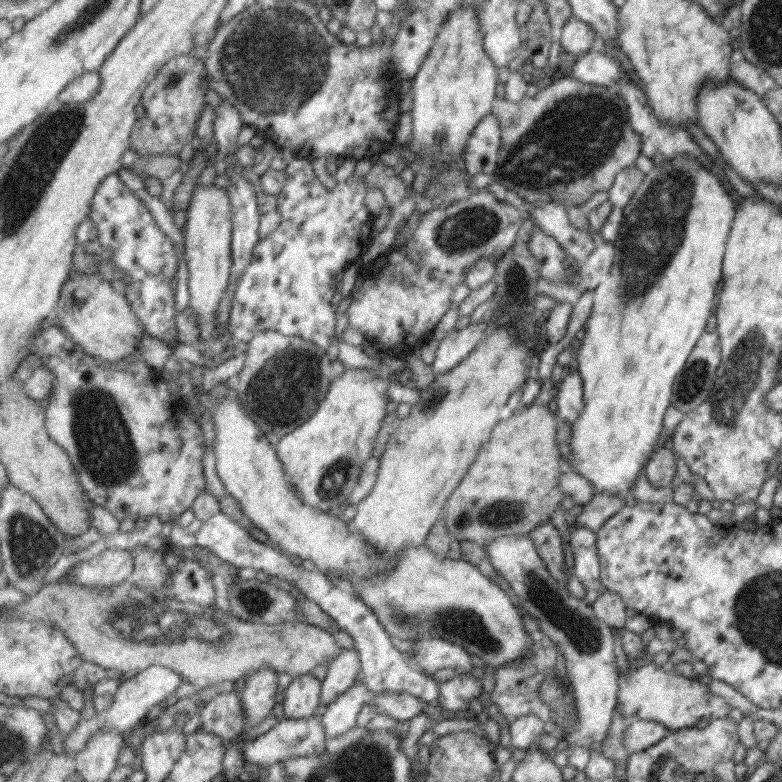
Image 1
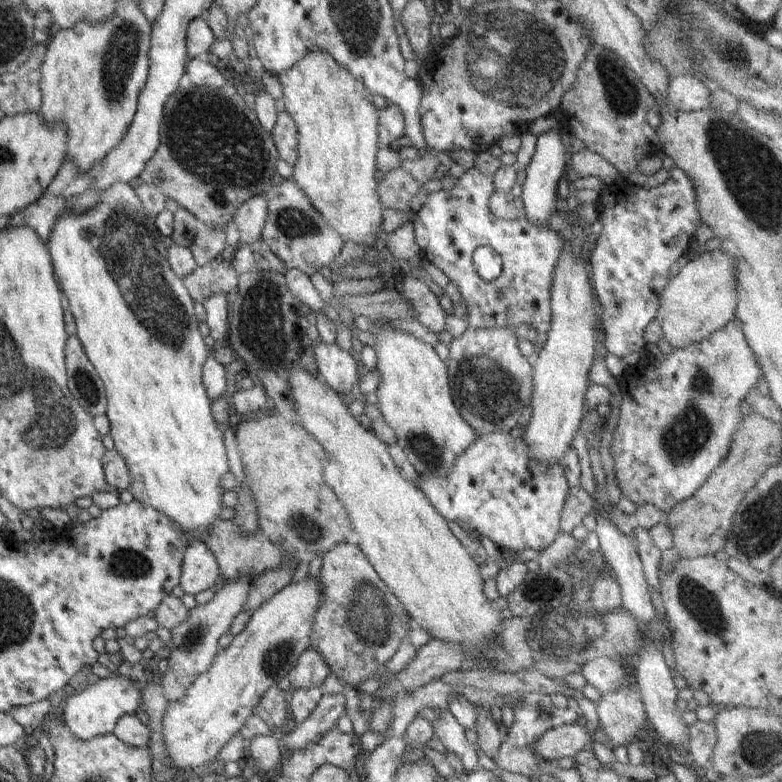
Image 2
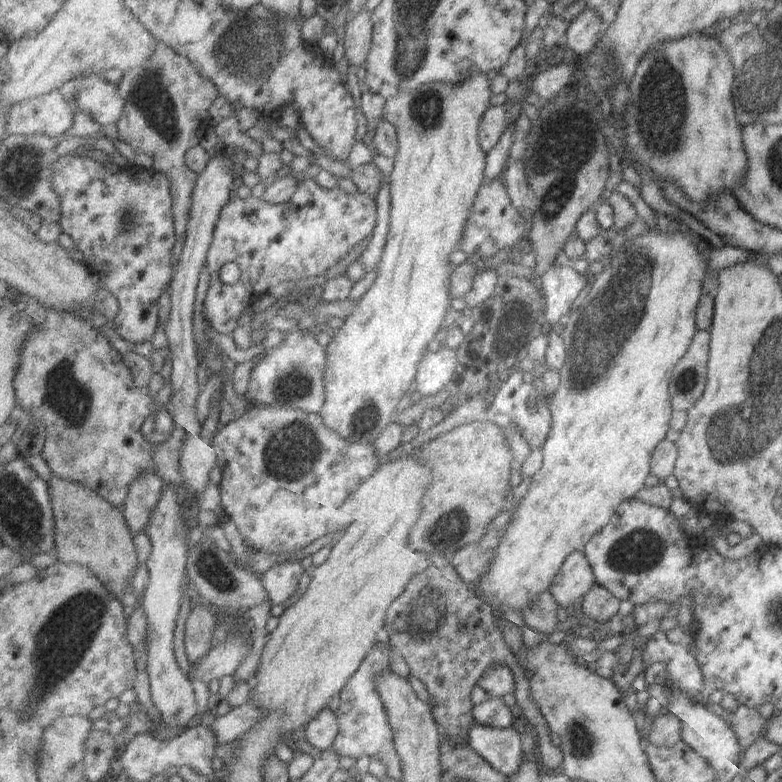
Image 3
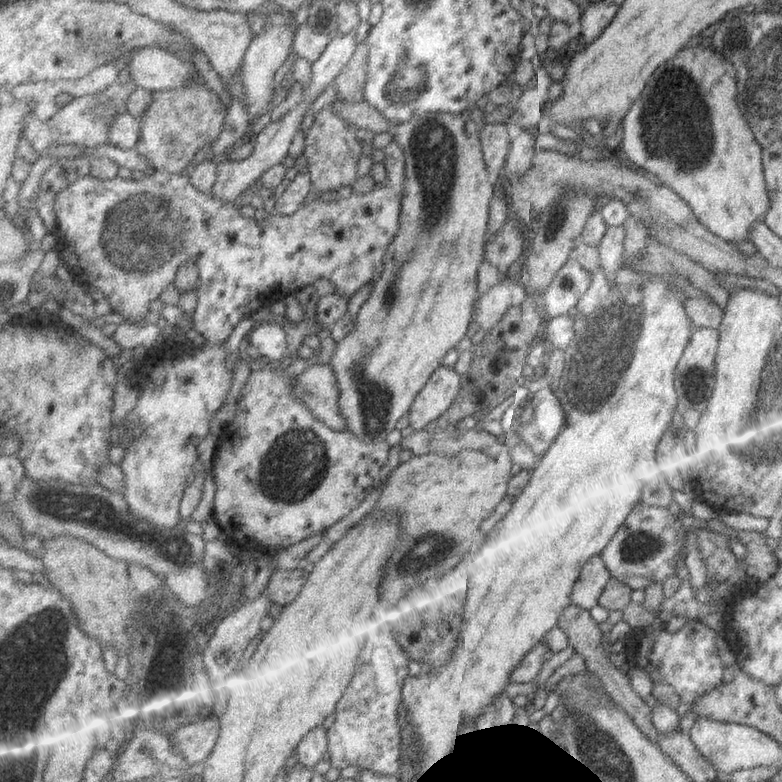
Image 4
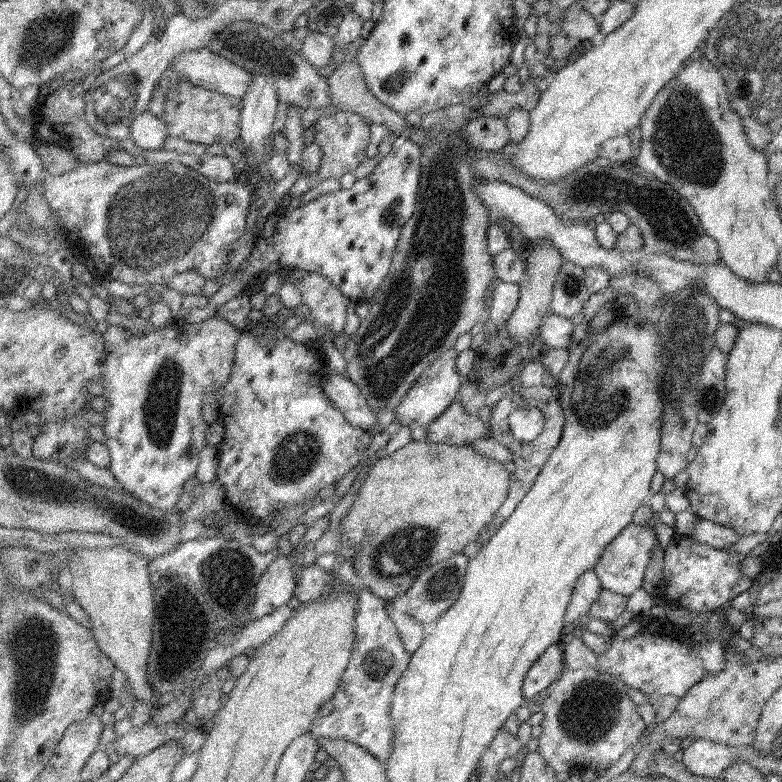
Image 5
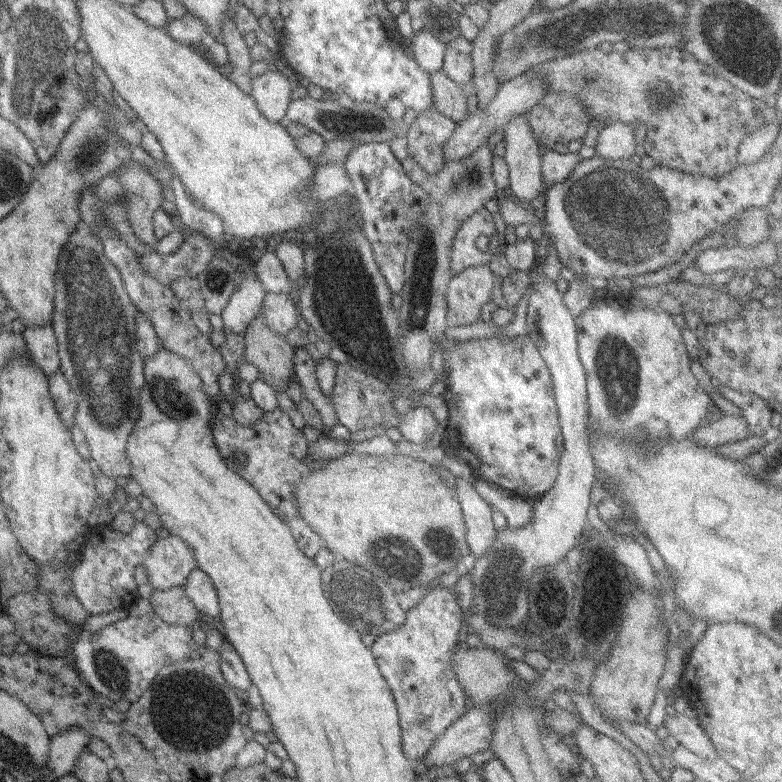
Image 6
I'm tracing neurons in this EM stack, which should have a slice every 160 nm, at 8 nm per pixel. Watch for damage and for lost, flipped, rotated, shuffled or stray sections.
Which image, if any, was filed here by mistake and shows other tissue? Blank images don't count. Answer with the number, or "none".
none

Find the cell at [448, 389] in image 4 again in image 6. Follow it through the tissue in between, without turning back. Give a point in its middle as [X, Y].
[359, 401]

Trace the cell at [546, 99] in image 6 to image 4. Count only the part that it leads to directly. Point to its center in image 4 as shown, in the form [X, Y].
[179, 123]

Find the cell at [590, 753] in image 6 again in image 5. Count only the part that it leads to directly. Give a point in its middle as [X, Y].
[152, 775]

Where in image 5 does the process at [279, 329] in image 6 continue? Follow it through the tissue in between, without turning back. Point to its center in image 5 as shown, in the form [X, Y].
[506, 298]

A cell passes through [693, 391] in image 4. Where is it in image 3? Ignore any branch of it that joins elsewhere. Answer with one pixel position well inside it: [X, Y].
[688, 380]

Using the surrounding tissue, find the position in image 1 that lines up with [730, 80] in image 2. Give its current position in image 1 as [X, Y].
[51, 80]

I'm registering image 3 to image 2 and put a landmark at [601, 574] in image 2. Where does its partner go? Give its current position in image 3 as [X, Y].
[189, 580]

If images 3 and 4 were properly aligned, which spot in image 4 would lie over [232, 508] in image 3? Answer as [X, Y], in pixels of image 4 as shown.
[218, 513]

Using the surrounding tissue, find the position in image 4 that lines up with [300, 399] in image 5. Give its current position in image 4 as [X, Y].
[295, 410]

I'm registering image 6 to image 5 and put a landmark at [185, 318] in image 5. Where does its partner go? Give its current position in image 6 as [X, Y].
[596, 318]

